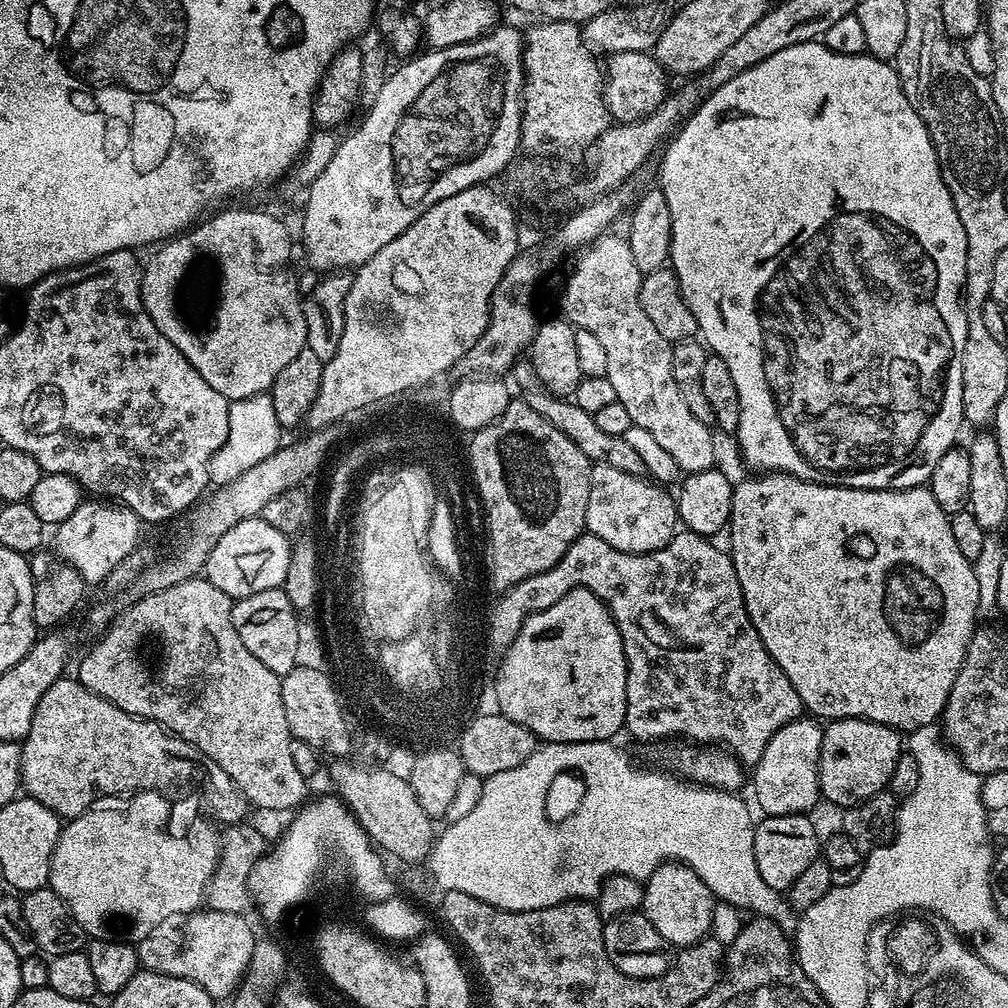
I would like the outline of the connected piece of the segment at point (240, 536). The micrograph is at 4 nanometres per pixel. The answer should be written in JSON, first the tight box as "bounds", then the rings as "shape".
{"bounds":[206,518,291,598],"shape":[[[259,518],[243,520],[226,530],[226,534],[218,538],[214,550],[210,550],[206,578],[218,586],[218,590],[233,598],[258,594],[258,590],[270,590],[283,585],[291,557],[289,537],[274,530],[270,522]]]}

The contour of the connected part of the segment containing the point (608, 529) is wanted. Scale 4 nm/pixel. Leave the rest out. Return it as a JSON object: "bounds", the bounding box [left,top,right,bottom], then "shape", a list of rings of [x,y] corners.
{"bounds":[584,464,678,552],"shape":[[[593,464],[584,526],[591,535],[602,538],[602,542],[610,542],[614,550],[653,552],[670,543],[678,531],[676,502],[667,487],[651,478],[626,474],[618,466]]]}

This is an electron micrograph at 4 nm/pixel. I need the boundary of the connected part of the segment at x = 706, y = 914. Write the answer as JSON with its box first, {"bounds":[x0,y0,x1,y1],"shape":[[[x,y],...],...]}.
{"bounds":[643,862,717,950],"shape":[[[679,862],[663,864],[653,876],[648,877],[643,887],[643,914],[650,918],[650,922],[654,922],[654,930],[658,930],[662,938],[666,938],[669,946],[683,950],[697,944],[711,933],[712,915],[717,901],[706,882],[702,882],[702,878],[698,878],[692,868]]]}

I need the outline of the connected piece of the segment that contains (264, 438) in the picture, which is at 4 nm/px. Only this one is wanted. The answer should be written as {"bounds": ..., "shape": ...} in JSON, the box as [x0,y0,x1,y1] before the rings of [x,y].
{"bounds":[208,394,282,486],"shape":[[[261,394],[233,400],[228,405],[230,410],[230,428],[226,434],[226,442],[218,446],[214,458],[210,458],[208,467],[209,485],[219,486],[229,484],[238,478],[238,474],[244,474],[250,470],[250,466],[256,466],[262,462],[262,458],[270,458],[282,447],[282,429],[278,422],[278,414],[274,414],[274,402],[271,395]]]}

